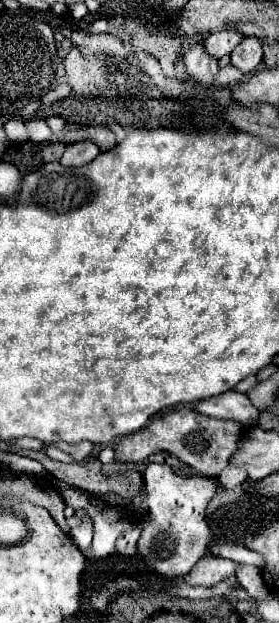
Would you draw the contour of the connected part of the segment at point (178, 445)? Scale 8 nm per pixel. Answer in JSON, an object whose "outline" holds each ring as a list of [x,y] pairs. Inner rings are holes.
{"outline":[[[175,408],[163,416],[153,418],[143,430],[133,432],[119,440],[115,460],[119,462],[143,462],[149,454],[155,454],[157,450],[169,452],[177,456],[181,462],[195,468],[199,474],[217,478],[221,470],[229,464],[229,456],[235,452],[237,442],[241,440],[245,428],[237,422],[229,420],[217,420],[199,414],[193,408]]]}

